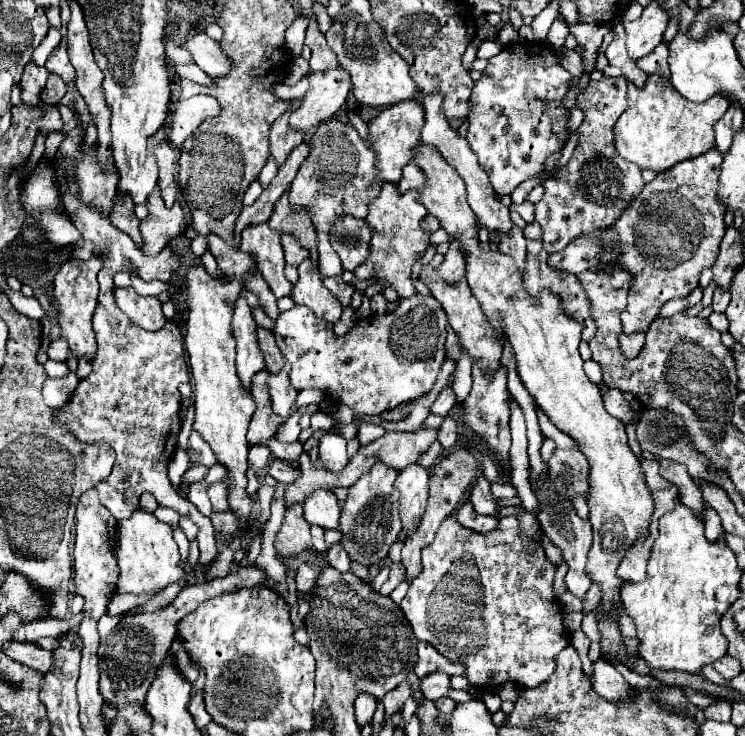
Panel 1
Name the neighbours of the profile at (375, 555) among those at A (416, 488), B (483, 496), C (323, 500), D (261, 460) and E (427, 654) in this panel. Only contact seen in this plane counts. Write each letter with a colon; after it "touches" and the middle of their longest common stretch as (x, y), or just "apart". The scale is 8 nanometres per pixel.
A: touches (398, 504)
B: apart
C: touches (339, 516)
D: apart
E: apart

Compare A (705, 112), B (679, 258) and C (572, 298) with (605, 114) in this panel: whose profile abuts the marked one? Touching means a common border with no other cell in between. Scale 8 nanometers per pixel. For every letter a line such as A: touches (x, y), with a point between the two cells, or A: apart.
A: touches (614, 134)
B: touches (624, 209)
C: touches (542, 237)

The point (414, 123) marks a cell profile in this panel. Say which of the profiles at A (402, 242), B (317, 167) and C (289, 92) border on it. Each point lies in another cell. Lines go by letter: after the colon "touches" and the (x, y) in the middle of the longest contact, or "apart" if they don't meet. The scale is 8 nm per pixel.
A: touches (389, 182)
B: touches (373, 163)
C: apart

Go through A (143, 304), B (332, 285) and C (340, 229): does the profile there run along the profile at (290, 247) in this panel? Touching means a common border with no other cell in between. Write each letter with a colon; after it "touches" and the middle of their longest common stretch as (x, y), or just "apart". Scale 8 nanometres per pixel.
A: apart
B: apart
C: apart

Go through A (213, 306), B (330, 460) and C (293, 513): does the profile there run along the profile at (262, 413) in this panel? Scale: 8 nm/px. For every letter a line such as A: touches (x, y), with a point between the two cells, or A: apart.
A: touches (251, 419)
B: apart
C: apart

